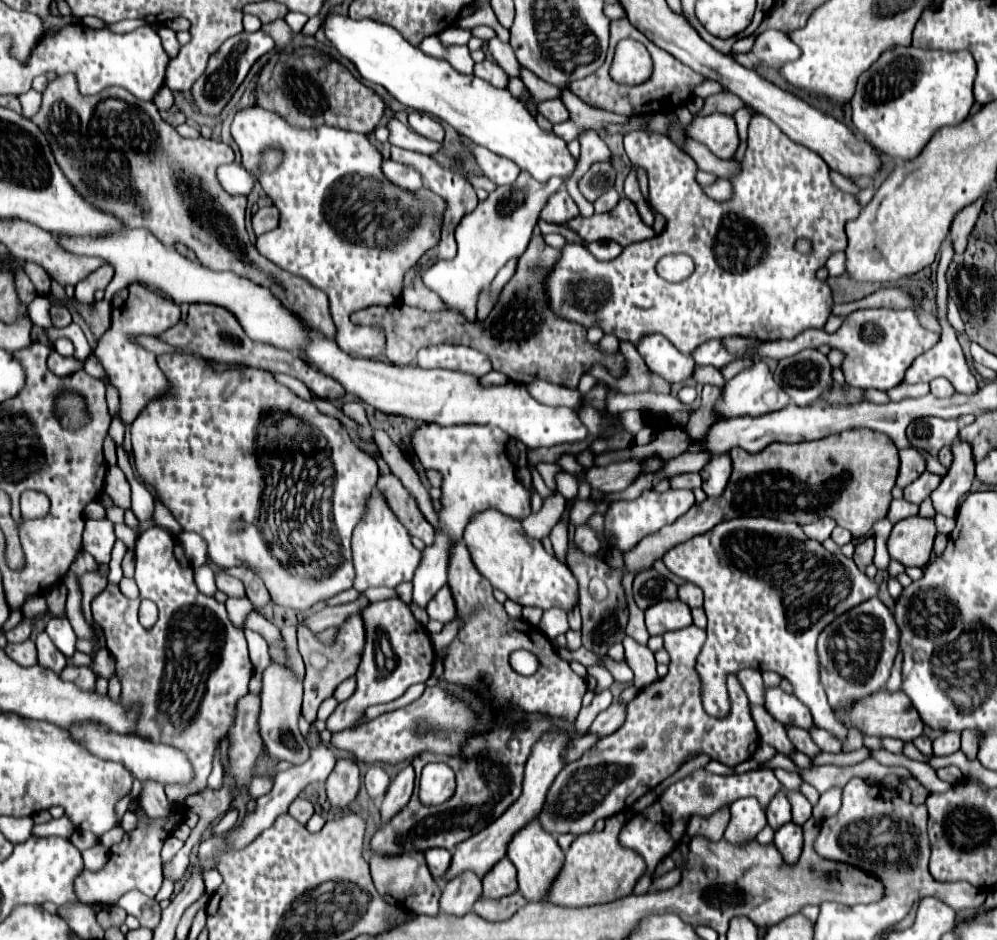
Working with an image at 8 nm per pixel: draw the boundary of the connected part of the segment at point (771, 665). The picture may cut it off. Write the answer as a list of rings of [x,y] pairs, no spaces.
[[[736,517],[736,519],[730,519],[730,521],[722,521],[710,529],[706,535],[700,537],[702,541],[686,541],[682,545],[676,545],[672,547],[666,555],[664,555],[664,565],[668,567],[668,571],[672,571],[674,575],[682,577],[682,579],[688,579],[692,581],[694,585],[698,585],[702,591],[704,591],[704,611],[706,611],[706,617],[708,617],[708,627],[706,627],[706,633],[708,633],[708,639],[704,643],[704,649],[698,657],[698,673],[702,677],[702,683],[704,683],[704,707],[710,715],[726,715],[728,713],[728,695],[726,695],[726,687],[724,687],[724,679],[728,673],[734,673],[734,671],[740,671],[740,669],[768,669],[768,671],[776,671],[778,675],[786,677],[792,687],[794,687],[794,695],[810,709],[812,717],[814,717],[814,723],[826,731],[830,731],[834,737],[838,737],[842,743],[846,741],[846,735],[848,735],[848,729],[846,725],[840,721],[840,717],[830,709],[828,705],[828,699],[826,699],[826,691],[824,691],[824,685],[820,681],[820,661],[818,661],[818,651],[816,651],[816,641],[818,641],[818,635],[822,633],[822,629],[826,625],[830,625],[836,617],[840,617],[842,613],[850,611],[852,607],[860,605],[862,601],[874,597],[878,593],[878,585],[874,581],[870,581],[858,567],[852,559],[848,557],[832,557],[828,551],[824,557],[818,555],[818,549],[810,543],[810,539],[804,535],[802,527],[796,525],[796,523],[782,523],[782,521],[776,521],[776,519],[766,519],[766,517]]]

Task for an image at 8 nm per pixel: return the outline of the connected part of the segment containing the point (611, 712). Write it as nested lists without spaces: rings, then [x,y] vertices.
[[[612,703],[606,711],[598,713],[598,717],[596,717],[594,723],[590,725],[590,731],[588,731],[588,733],[596,735],[598,739],[602,739],[602,737],[614,733],[614,731],[622,725],[622,721],[624,721],[624,715],[626,715],[624,709],[626,709],[626,705]]]

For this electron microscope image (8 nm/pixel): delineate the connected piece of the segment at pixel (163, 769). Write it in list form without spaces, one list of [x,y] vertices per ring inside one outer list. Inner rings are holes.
[[[68,729],[68,731],[76,741],[82,741],[82,745],[86,745],[86,749],[90,749],[90,753],[94,753],[96,757],[102,757],[102,759],[122,763],[142,783],[152,779],[166,787],[166,785],[188,785],[194,779],[194,769],[186,757],[186,753],[182,753],[176,747],[170,747],[164,743],[160,745],[160,743],[154,743],[154,741],[142,739],[142,737],[102,733],[102,729]]]

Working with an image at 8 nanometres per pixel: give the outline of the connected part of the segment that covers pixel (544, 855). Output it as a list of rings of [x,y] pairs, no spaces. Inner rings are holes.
[[[536,817],[536,819],[528,821],[520,831],[514,833],[512,841],[508,843],[508,857],[514,863],[514,867],[518,869],[518,889],[520,889],[520,893],[528,901],[540,901],[542,893],[546,893],[546,885],[550,885],[550,881],[554,879],[554,871],[558,873],[558,869],[562,865],[564,851],[560,849],[556,839],[548,831],[544,831],[540,819]]]

